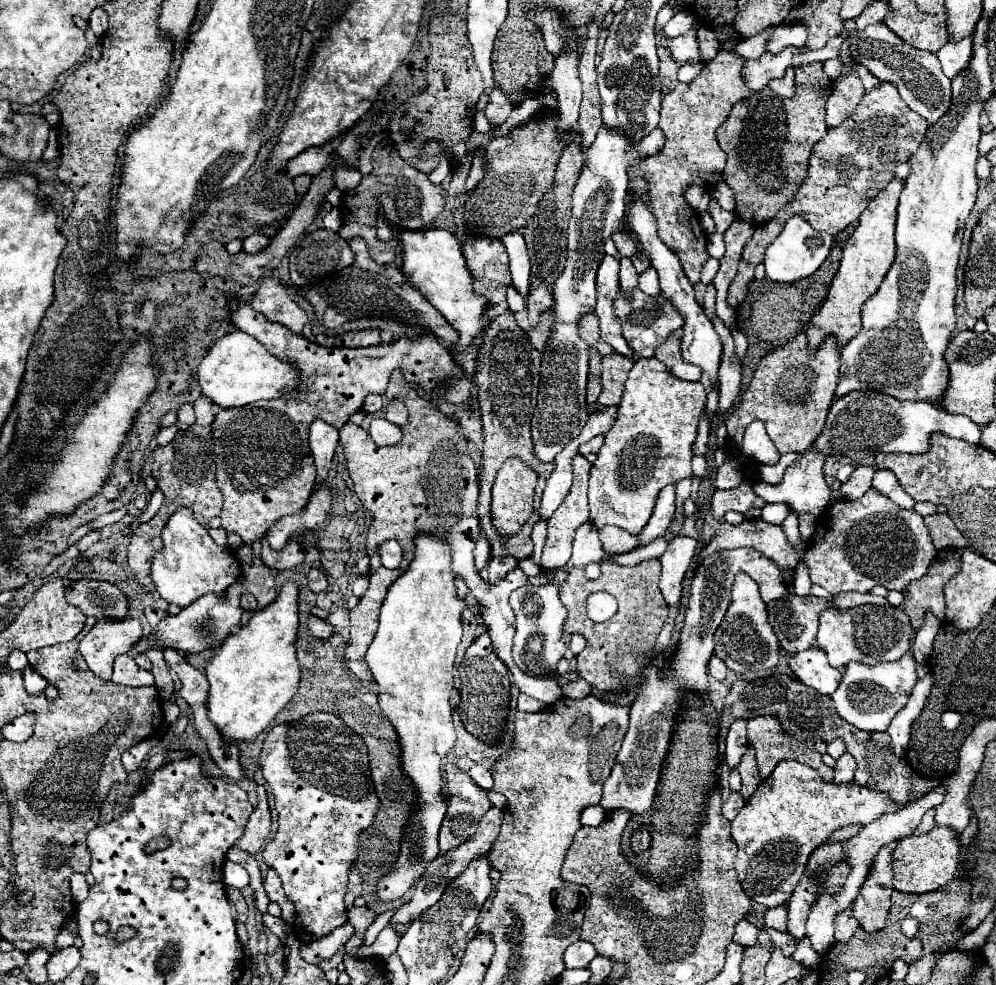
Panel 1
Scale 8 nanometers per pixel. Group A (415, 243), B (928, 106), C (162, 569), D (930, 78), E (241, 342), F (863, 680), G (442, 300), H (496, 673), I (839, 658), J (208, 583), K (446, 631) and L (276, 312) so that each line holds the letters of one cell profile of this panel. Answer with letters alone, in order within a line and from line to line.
A G
B D
C J
E
F
H
I
K
L

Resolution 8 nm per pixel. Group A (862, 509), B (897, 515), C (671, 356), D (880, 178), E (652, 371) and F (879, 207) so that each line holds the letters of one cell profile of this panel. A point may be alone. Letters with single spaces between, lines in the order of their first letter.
A B
C
D
E
F

